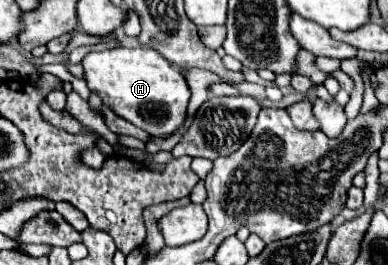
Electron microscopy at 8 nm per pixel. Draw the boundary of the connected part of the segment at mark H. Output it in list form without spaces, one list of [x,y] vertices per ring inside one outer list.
[[[115,46],[103,52],[89,52],[81,64],[87,88],[117,116],[129,120],[151,136],[169,136],[183,124],[191,92],[183,74],[159,52],[143,46]]]

